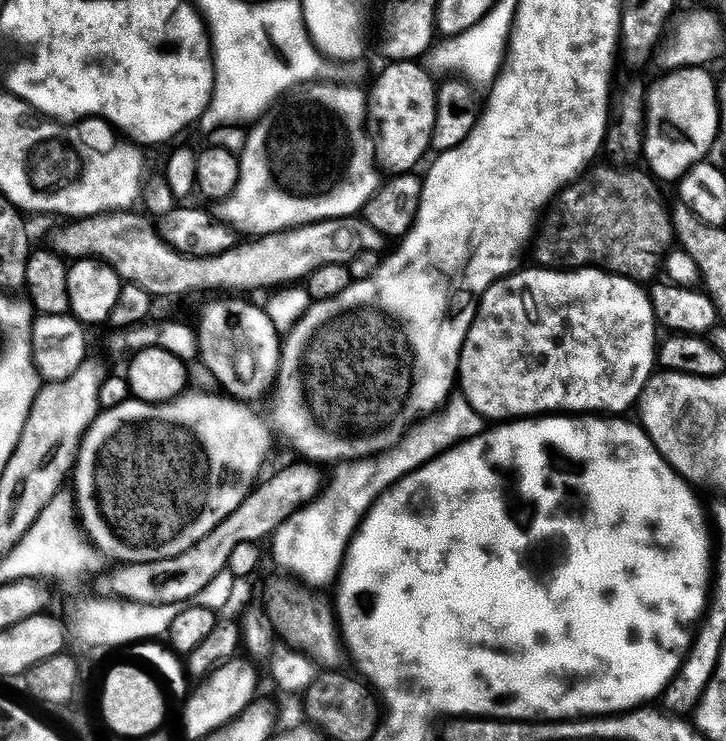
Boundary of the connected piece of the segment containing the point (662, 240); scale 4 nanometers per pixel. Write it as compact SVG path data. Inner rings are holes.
M597 163L589 167L580 179L573 180L558 197L558 202L547 209L534 236L535 263L541 268L553 270L579 270L603 268L615 276L629 276L637 282L649 282L664 267L665 259L677 243L676 228L672 225L669 205L664 205L661 185L655 175L639 172L636 166L628 166L623 172L608 164Z

